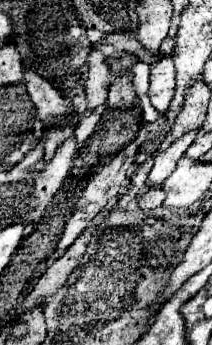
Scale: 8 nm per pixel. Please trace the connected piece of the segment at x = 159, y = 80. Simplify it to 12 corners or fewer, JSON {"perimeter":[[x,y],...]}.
{"perimeter":[[162,56],[150,74],[148,96],[166,112],[174,96],[174,64]]}

